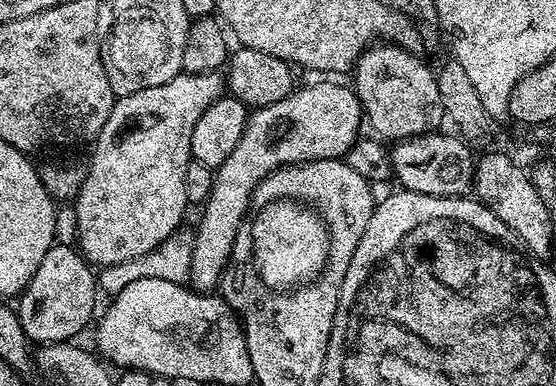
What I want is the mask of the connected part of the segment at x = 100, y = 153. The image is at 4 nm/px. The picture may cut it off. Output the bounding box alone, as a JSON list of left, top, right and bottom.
[74,73,226,268]

